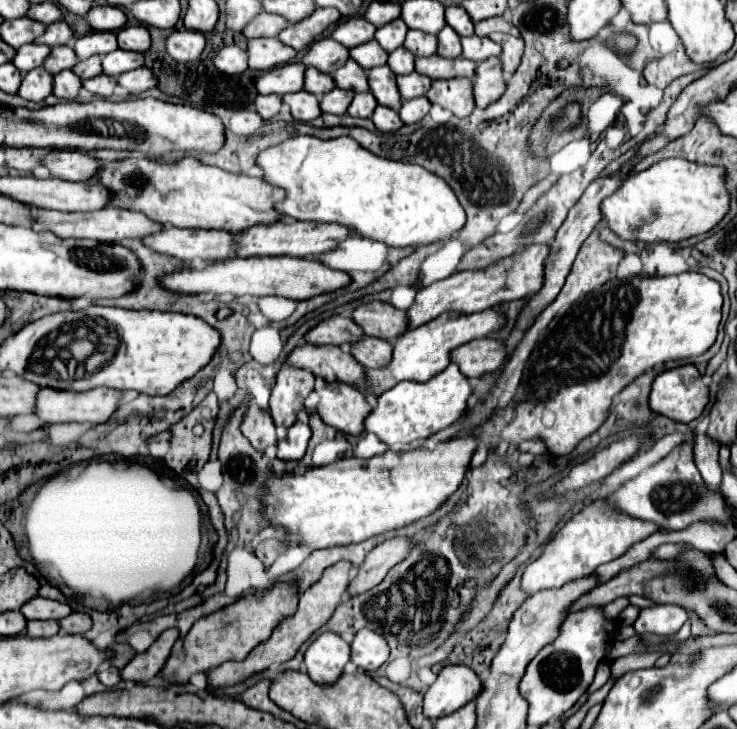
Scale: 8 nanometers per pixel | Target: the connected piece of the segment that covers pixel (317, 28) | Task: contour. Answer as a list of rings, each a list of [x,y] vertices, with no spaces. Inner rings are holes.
[[[318,8],[312,16],[308,16],[306,20],[288,26],[286,30],[282,30],[278,34],[278,38],[292,46],[294,50],[302,50],[306,46],[310,46],[328,26],[336,24],[342,18],[342,14],[338,10],[332,8]]]

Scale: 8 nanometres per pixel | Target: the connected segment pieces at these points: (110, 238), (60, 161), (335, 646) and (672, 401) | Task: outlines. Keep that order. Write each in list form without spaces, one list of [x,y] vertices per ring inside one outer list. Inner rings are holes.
[[[38,208],[36,212],[36,230],[52,230],[60,238],[94,238],[102,242],[120,242],[124,238],[144,238],[144,234],[156,234],[156,230],[162,230],[164,226],[158,226],[158,222],[152,222],[150,218],[144,218],[144,214],[136,214],[130,210],[116,210],[116,208],[104,208],[96,212],[58,212],[58,210],[44,210]]]
[[[58,150],[50,152],[42,164],[52,172],[52,176],[62,180],[88,180],[96,170],[100,170],[100,162],[88,154],[82,154],[78,150]]]
[[[334,632],[320,634],[304,654],[306,674],[320,686],[334,684],[350,660],[350,644]]]
[[[684,364],[656,376],[650,392],[650,408],[674,422],[696,420],[708,404],[708,386],[694,364]]]

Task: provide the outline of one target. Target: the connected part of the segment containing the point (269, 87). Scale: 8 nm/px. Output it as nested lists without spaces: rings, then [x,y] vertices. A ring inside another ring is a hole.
[[[292,62],[278,66],[256,80],[256,88],[260,94],[278,94],[284,96],[288,92],[300,92],[304,88],[304,70],[302,62]]]

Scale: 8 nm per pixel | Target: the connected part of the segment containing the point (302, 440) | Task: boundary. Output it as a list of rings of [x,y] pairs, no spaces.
[[[296,422],[290,430],[286,440],[278,442],[278,458],[280,460],[302,460],[310,440],[310,426]]]

